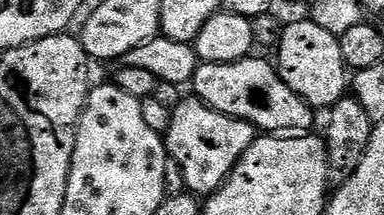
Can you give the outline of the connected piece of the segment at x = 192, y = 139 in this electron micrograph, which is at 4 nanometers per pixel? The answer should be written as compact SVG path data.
M183 98L172 111L171 126L163 134L165 151L169 159L179 162L179 170L183 170L183 182L186 189L198 198L208 198L220 188L221 183L231 174L231 170L239 162L239 158L251 146L255 139L255 129L246 120L236 120L222 112L216 112L196 98Z

